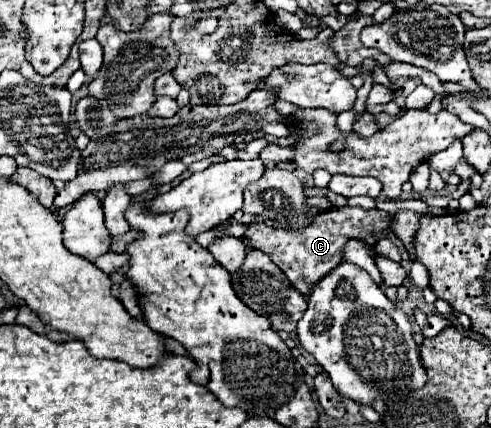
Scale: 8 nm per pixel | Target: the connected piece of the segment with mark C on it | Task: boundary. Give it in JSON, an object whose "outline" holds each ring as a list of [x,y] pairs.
{"outline":[[[345,205],[345,207],[333,207],[325,213],[319,213],[313,219],[313,223],[303,231],[285,231],[285,229],[269,227],[265,223],[253,223],[245,233],[245,237],[251,239],[255,249],[267,253],[279,265],[279,269],[291,279],[291,283],[295,283],[299,293],[307,293],[309,287],[321,279],[321,275],[327,275],[343,261],[341,251],[347,239],[357,237],[365,241],[369,247],[373,247],[373,243],[381,239],[381,235],[373,235],[369,231],[371,227],[377,233],[383,229],[391,229],[391,215],[379,209],[363,211],[361,207]]]}

